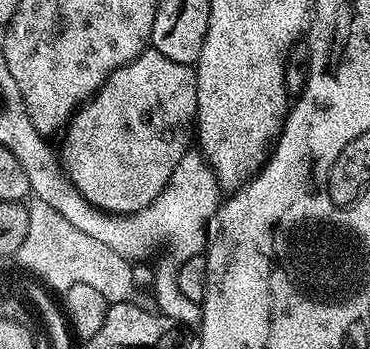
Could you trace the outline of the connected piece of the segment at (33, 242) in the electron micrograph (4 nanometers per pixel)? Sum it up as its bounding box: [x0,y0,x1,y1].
[16,200,136,303]

